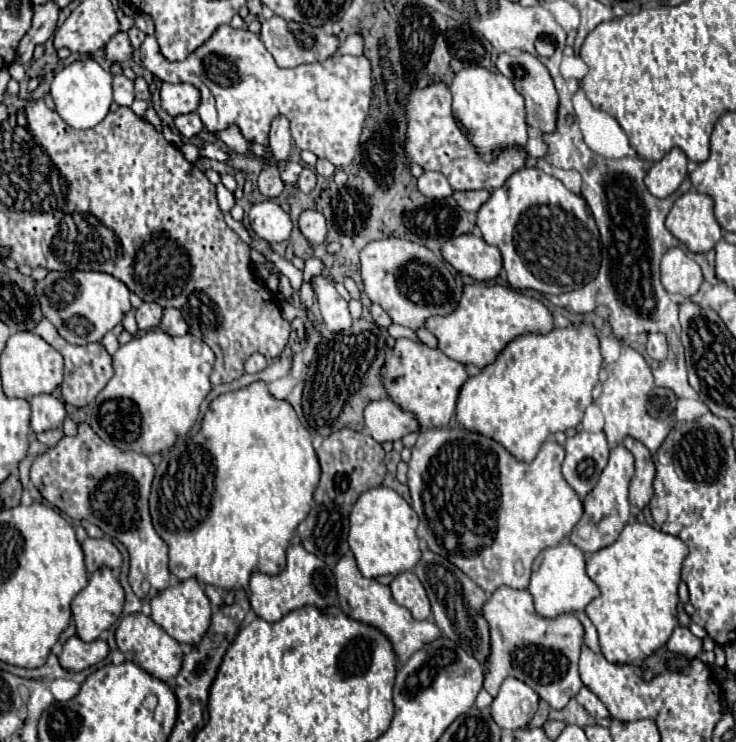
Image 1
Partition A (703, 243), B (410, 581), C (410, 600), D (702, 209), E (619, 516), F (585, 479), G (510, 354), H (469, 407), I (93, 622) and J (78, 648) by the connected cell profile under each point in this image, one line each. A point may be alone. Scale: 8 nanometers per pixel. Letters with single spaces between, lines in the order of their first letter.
A D
B C
E
F
G H
I
J

